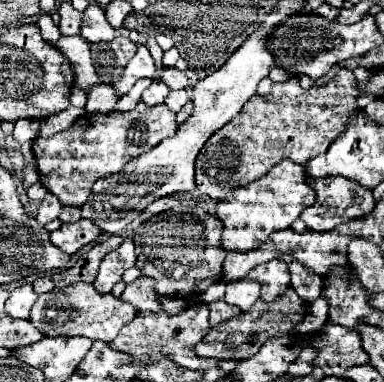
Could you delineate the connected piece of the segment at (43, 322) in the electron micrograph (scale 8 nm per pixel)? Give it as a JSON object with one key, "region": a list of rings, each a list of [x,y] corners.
{"region":[[[76,282],[64,290],[42,294],[30,312],[30,322],[44,336],[88,336],[92,340],[112,342],[118,336],[120,328],[126,326],[134,316],[136,310],[114,294],[100,294],[92,284]]]}

